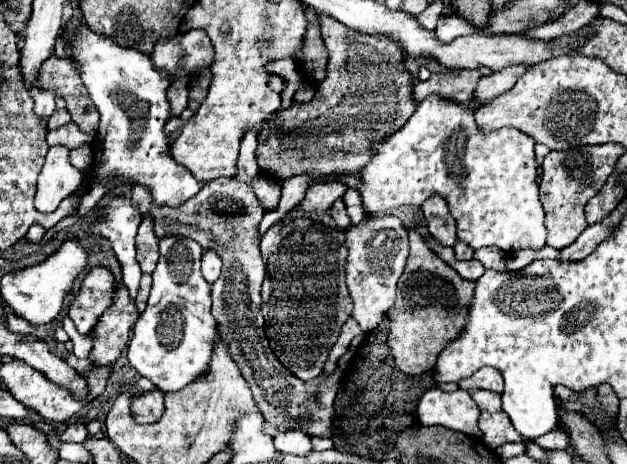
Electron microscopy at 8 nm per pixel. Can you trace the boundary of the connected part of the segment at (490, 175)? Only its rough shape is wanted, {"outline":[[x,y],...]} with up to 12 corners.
{"outline":[[428,95],[362,171],[366,213],[448,201],[472,249],[548,243],[534,139]]}

